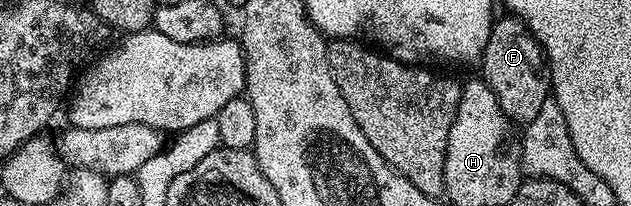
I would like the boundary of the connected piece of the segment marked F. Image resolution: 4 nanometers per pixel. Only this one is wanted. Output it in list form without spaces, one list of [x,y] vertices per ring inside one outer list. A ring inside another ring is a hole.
[[[497,18],[490,29],[482,60],[482,78],[494,97],[498,97],[498,105],[502,105],[506,117],[513,124],[526,125],[534,121],[538,109],[542,109],[542,101],[550,97],[550,75],[545,70],[546,60],[540,43],[519,19],[507,18]]]

